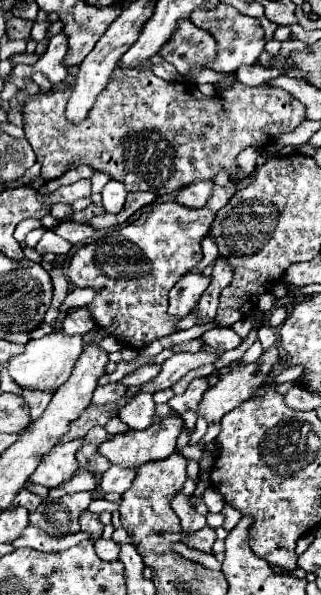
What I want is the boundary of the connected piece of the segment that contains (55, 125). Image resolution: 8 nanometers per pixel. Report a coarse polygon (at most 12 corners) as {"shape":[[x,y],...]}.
{"shape":[[115,70],[81,126],[39,92],[41,178],[87,164],[173,194],[305,120],[281,88],[203,96]]}

